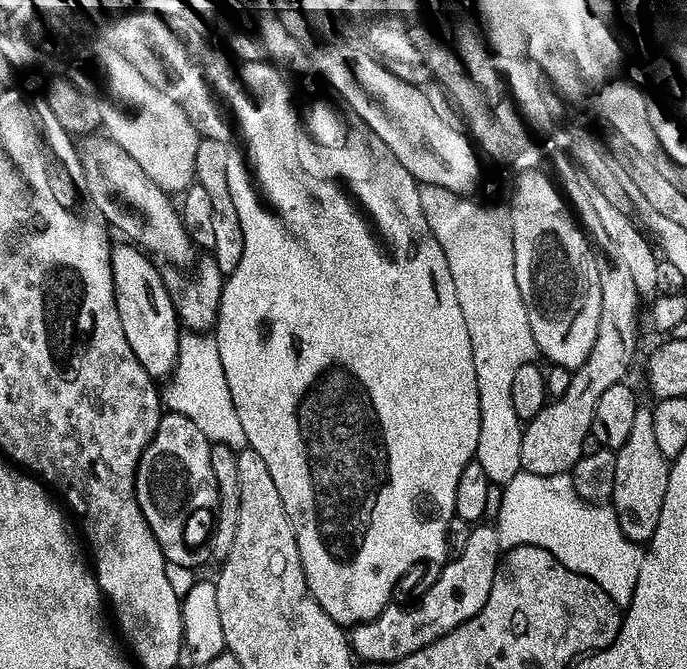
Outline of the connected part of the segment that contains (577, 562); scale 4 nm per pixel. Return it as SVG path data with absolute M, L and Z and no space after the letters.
M521 470L514 478L510 478L508 484L503 485L503 489L501 509L498 510L497 518L494 521L501 549L517 548L523 544L538 546L542 550L554 554L554 558L558 558L558 562L562 562L562 566L590 578L598 586L602 586L602 590L606 590L606 594L613 600L617 608L627 609L634 598L634 590L645 553L642 551L641 545L634 544L624 537L618 526L616 513L611 507L603 504L587 504L574 490L571 475L568 474L543 476Z

